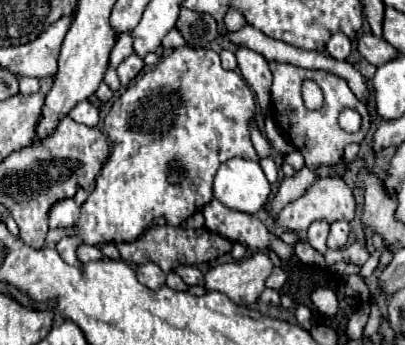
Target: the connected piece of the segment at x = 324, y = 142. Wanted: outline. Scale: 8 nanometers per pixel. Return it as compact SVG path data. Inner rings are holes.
M272 61L270 63L270 71L274 75L274 83L272 83L272 111L274 111L274 119L278 123L278 127L284 131L284 135L288 137L288 141L304 155L306 165L308 167L318 167L318 165L332 165L338 163L342 159L344 147L348 143L360 143L370 127L370 115L366 105L356 99L356 95L350 91L348 83L328 71L308 71L308 69L300 69L296 65L290 63L278 63ZM306 79L314 79L318 83L318 87L324 93L324 105L318 111L308 111L304 107L302 101L302 83ZM344 109L354 109L360 113L362 117L362 125L356 133L346 133L340 123L338 123L338 115Z

